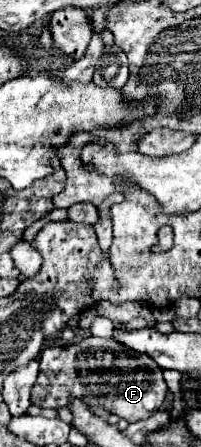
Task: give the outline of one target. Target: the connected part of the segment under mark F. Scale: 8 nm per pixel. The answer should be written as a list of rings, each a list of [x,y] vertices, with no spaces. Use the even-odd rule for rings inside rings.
[[[85,337],[69,347],[47,347],[39,363],[39,377],[31,391],[31,403],[37,407],[65,407],[67,399],[63,399],[59,391],[71,391],[71,395],[79,395],[87,405],[103,405],[121,419],[135,423],[151,417],[163,405],[167,395],[163,373],[147,355],[131,355],[129,351],[123,351],[123,345],[99,345],[99,339],[93,337]],[[111,349],[119,349],[115,351],[117,355],[111,355]],[[129,367],[145,369],[131,371]]]

